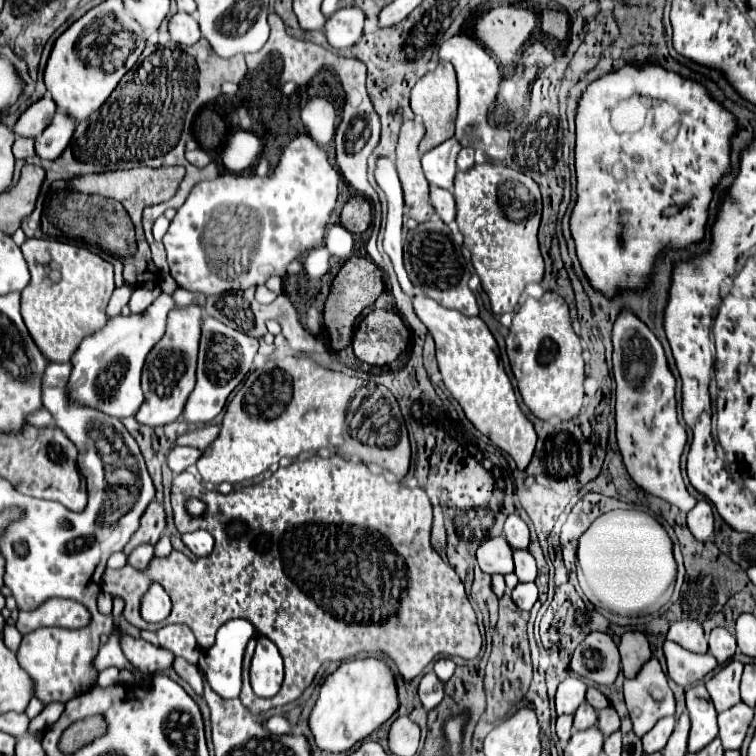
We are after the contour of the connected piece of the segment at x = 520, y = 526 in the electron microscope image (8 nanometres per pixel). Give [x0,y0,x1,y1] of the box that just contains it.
[503,513,529,549]

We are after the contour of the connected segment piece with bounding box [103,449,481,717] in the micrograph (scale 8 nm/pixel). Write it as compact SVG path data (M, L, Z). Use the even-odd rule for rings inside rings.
M327 449L301 451L297 457L281 457L279 464L283 465L271 475L271 479L227 495L207 489L189 471L175 475L171 505L177 531L183 534L205 529L215 537L215 549L209 557L197 559L191 571L163 571L161 561L151 561L143 571L131 565L117 571L105 569L103 591L125 599L123 617L131 625L157 631L171 623L183 623L193 631L197 645L203 651L215 643L217 629L229 619L241 617L251 621L259 635L277 645L285 661L285 681L281 691L271 699L257 697L249 685L247 673L256 642L254 639L248 642L239 699L255 717L273 707L297 701L325 661L349 659L363 651L385 651L395 661L399 673L411 679L417 677L437 655L461 659L479 656L481 633L475 611L465 595L459 575L451 565L443 563L429 543L433 509L421 487L409 489L403 485L404 477L397 479L397 475L373 461L365 461L357 455L333 455ZM191 497L205 503L205 513L201 517L193 517L187 511L185 501ZM231 521L245 523L247 533L239 539L231 539L225 531ZM153 581L159 583L173 601L173 611L163 623L147 623L139 615L139 601Z

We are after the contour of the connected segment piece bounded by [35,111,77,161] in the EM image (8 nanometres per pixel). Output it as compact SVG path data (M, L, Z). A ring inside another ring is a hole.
M57 111L53 121L49 123L49 127L35 139L35 151L37 151L37 161L41 159L57 159L63 149L67 147L67 143L73 137L75 131L75 121L71 121L71 117L67 117L67 113Z

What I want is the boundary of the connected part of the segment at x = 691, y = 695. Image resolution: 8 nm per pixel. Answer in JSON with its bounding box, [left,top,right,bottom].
[687,685,717,753]

